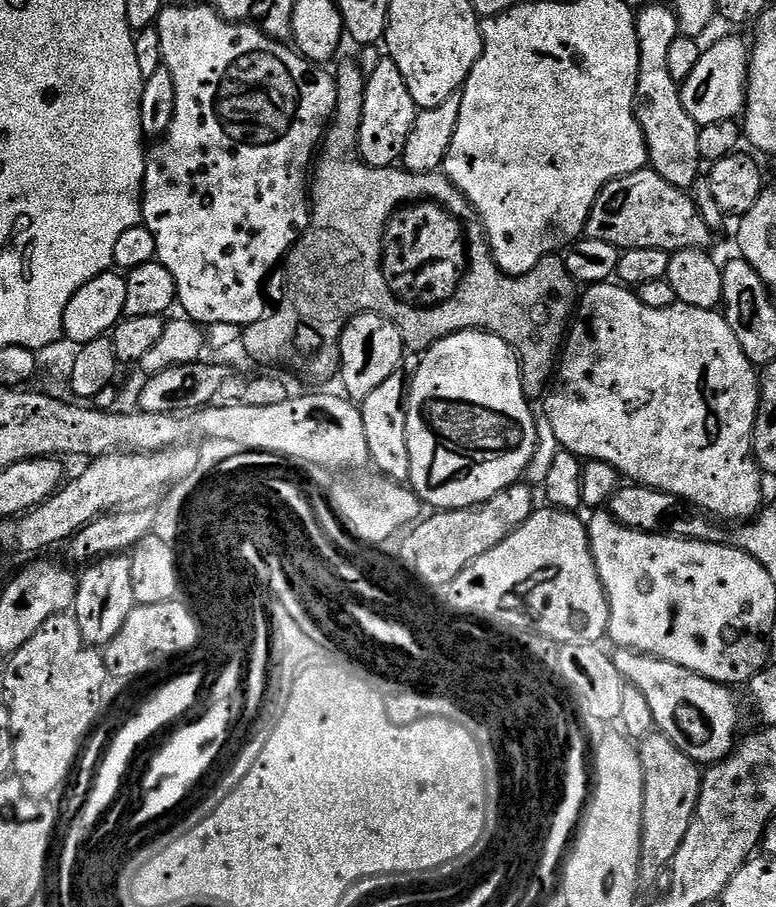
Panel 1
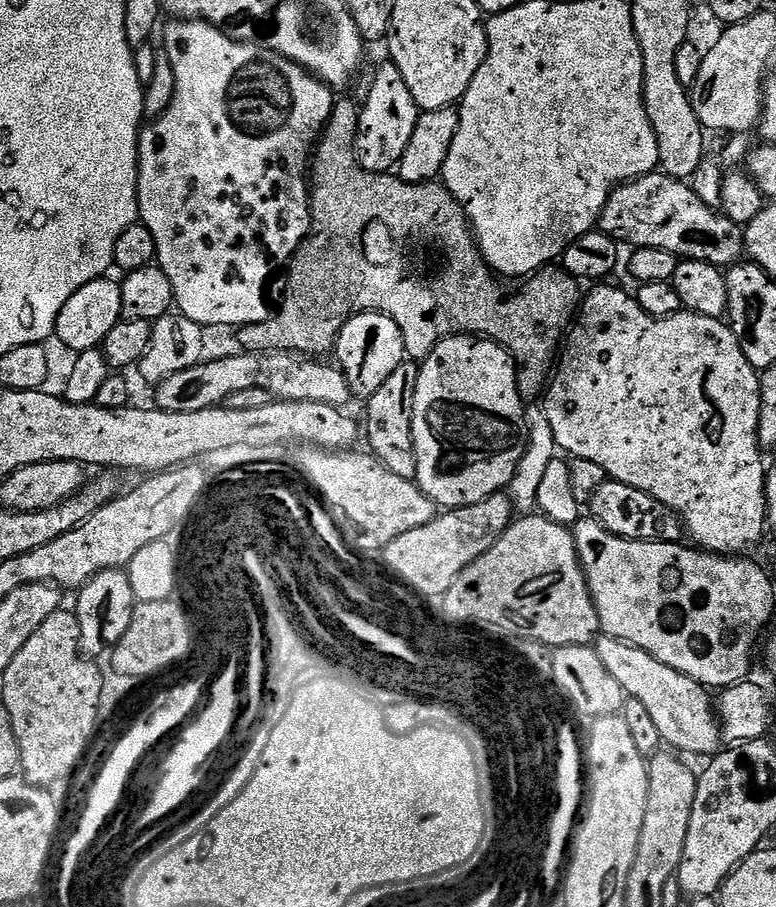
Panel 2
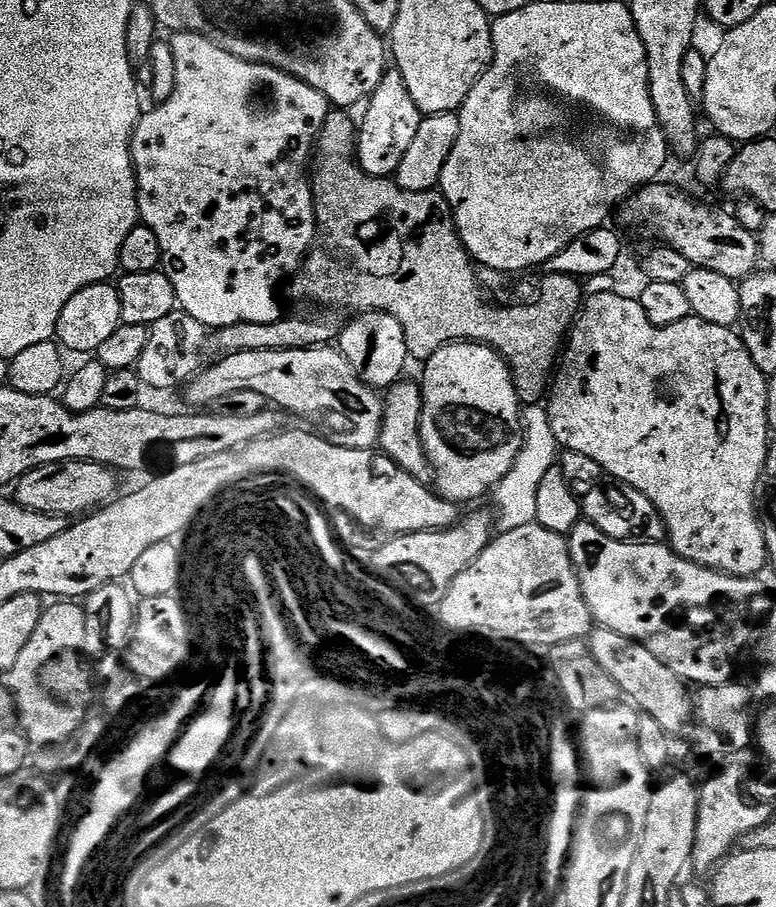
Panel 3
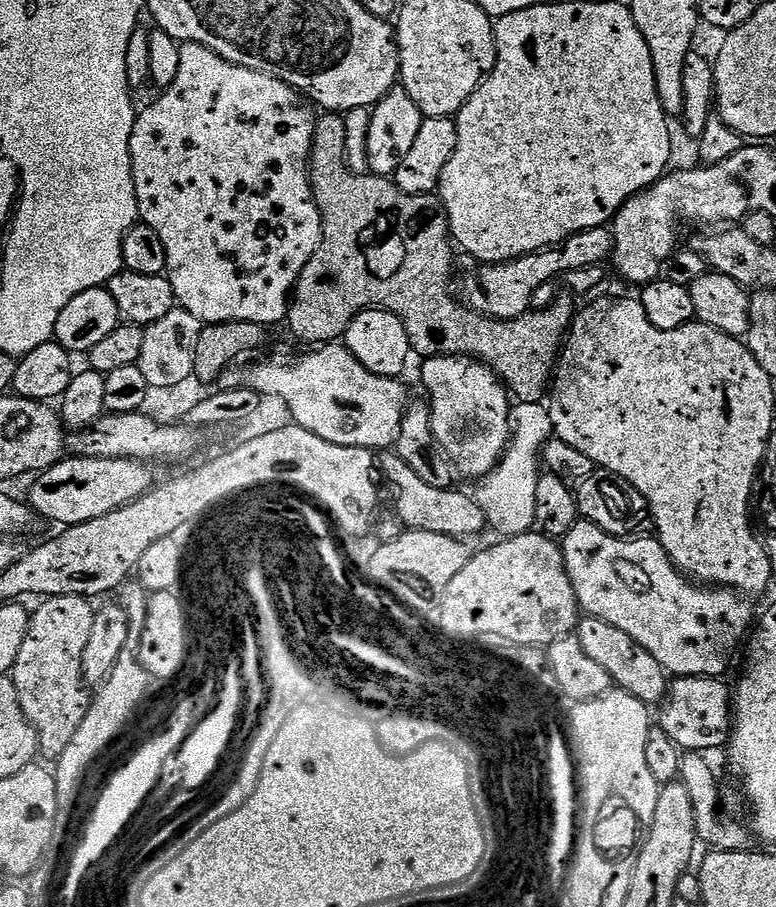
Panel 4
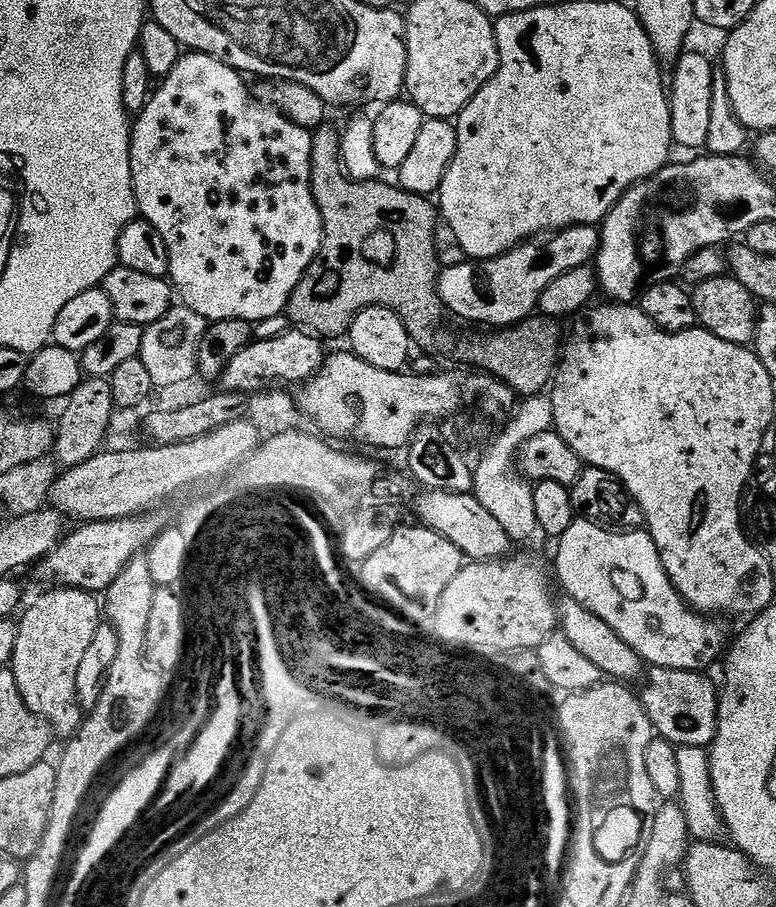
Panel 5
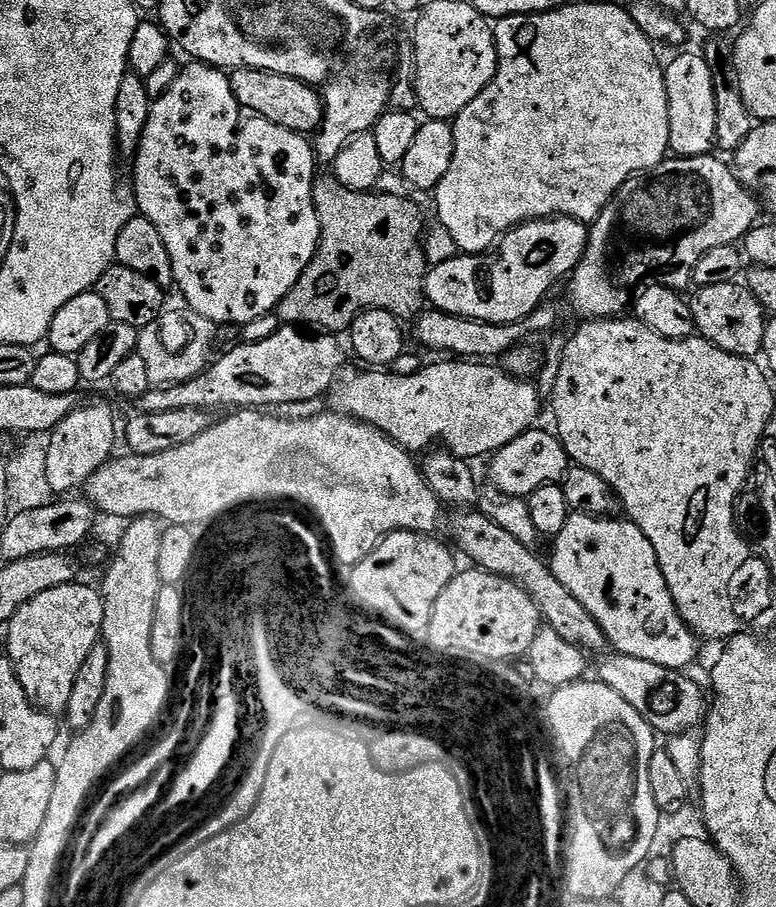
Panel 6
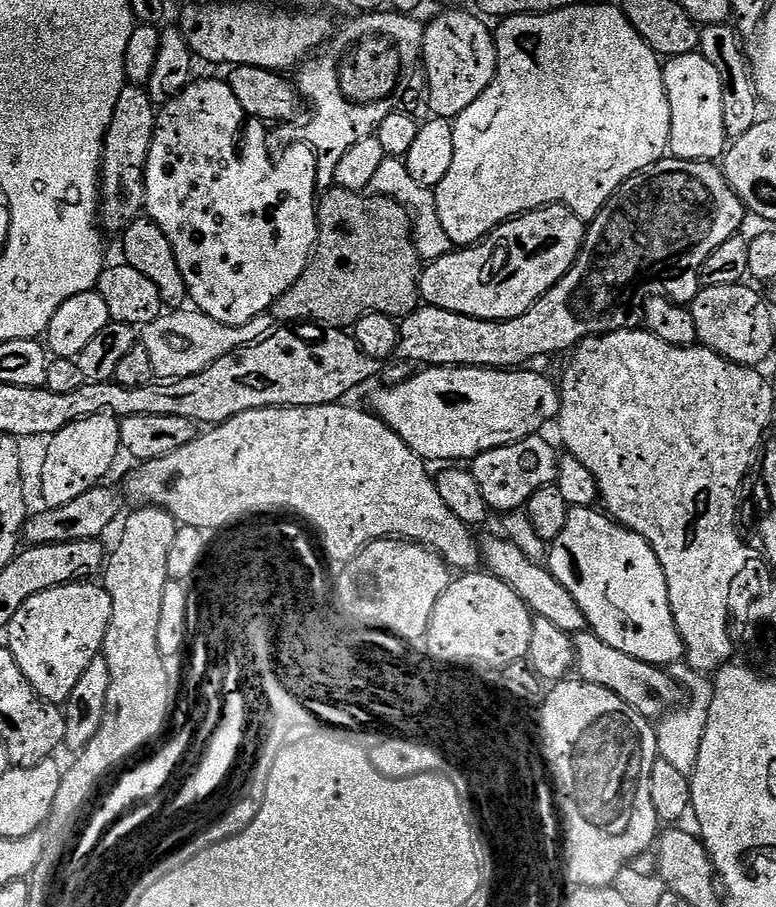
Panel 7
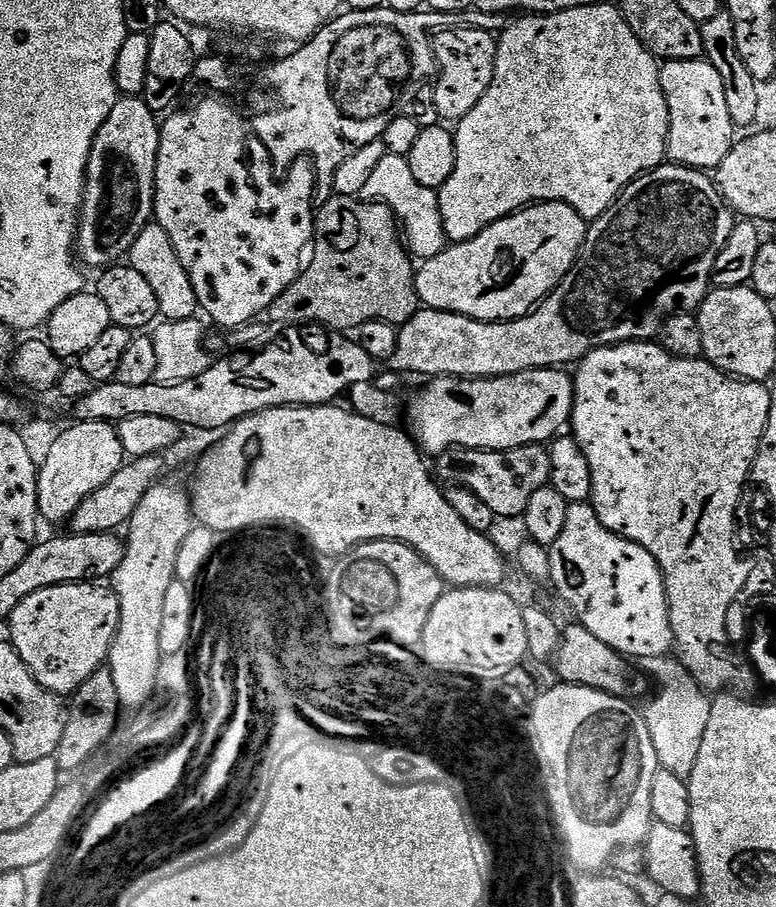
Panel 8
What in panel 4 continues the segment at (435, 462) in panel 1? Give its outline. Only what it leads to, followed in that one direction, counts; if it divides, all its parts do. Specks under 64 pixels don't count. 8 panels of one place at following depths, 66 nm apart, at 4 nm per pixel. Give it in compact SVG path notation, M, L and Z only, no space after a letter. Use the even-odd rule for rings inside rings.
M433 356L425 359L423 364L420 376L430 396L431 432L436 444L459 471L461 468L464 472L488 472L500 461L511 440L512 402L509 393L479 360Z

